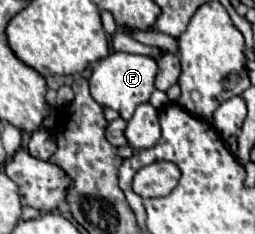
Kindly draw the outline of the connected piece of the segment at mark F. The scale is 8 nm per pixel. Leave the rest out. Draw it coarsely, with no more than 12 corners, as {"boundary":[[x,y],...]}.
{"boundary":[[111,52],[91,68],[95,102],[129,120],[155,90],[151,56]]}

